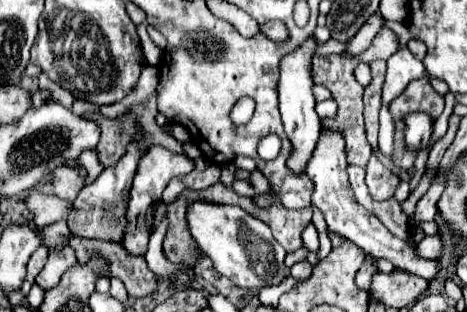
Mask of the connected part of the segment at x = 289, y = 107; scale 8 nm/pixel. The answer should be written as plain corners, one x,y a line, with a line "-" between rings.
307,38
303,42
303,46
299,46
299,50
291,52
287,58
283,58
283,66
281,66
281,80
279,80
279,102
281,102
281,116
283,116
283,126
285,126
285,134
291,140
291,156
287,160
287,168
291,168
293,172
301,174
307,168
307,162
313,156
313,150
317,146
319,140
319,116
315,114
315,98
313,98
313,82
311,82
311,70
309,70
309,60
313,56
315,50
315,38

